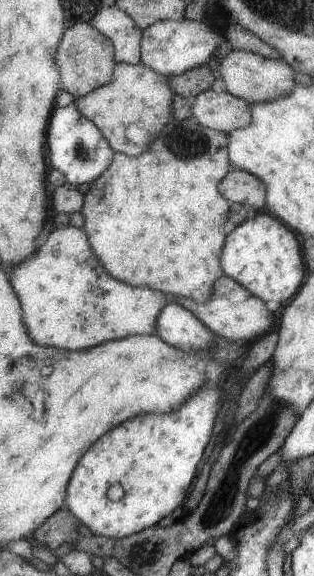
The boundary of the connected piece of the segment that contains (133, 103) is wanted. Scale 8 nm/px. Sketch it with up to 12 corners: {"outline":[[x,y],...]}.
{"outline":[[121,62],[108,84],[76,99],[115,152],[133,157],[173,117],[164,74]]}

